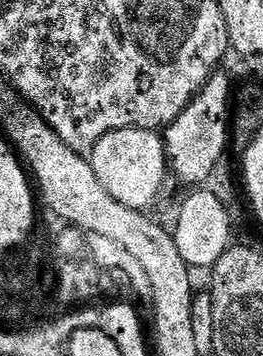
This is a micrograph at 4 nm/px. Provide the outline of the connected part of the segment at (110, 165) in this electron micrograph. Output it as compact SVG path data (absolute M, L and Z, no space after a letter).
M139 127L110 131L93 144L88 158L96 177L100 179L100 185L104 185L104 189L108 189L108 193L112 193L120 205L150 209L154 198L162 191L166 175L168 179L166 144L157 131L145 131Z

